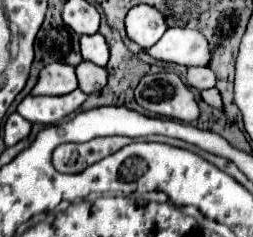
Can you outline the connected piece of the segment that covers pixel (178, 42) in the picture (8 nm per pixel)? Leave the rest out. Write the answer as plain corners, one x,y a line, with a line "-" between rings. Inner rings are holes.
169,28
163,38
151,46
149,54
157,60
183,66
207,66
211,62
207,38
191,28

